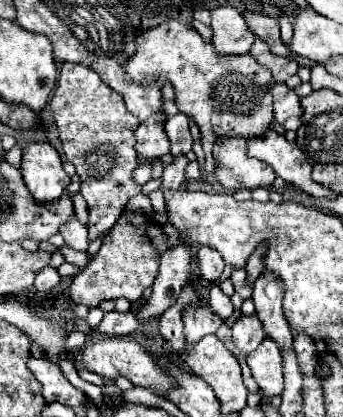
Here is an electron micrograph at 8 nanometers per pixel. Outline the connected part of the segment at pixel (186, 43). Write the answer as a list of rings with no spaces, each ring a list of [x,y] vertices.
[[[178,20],[138,32],[136,46],[138,50],[128,60],[126,72],[140,84],[154,78],[170,80],[176,90],[180,112],[190,116],[200,128],[202,148],[206,152],[202,180],[208,180],[218,166],[212,154],[218,138],[264,138],[272,130],[272,74],[250,54],[222,56],[194,30],[194,26]]]

